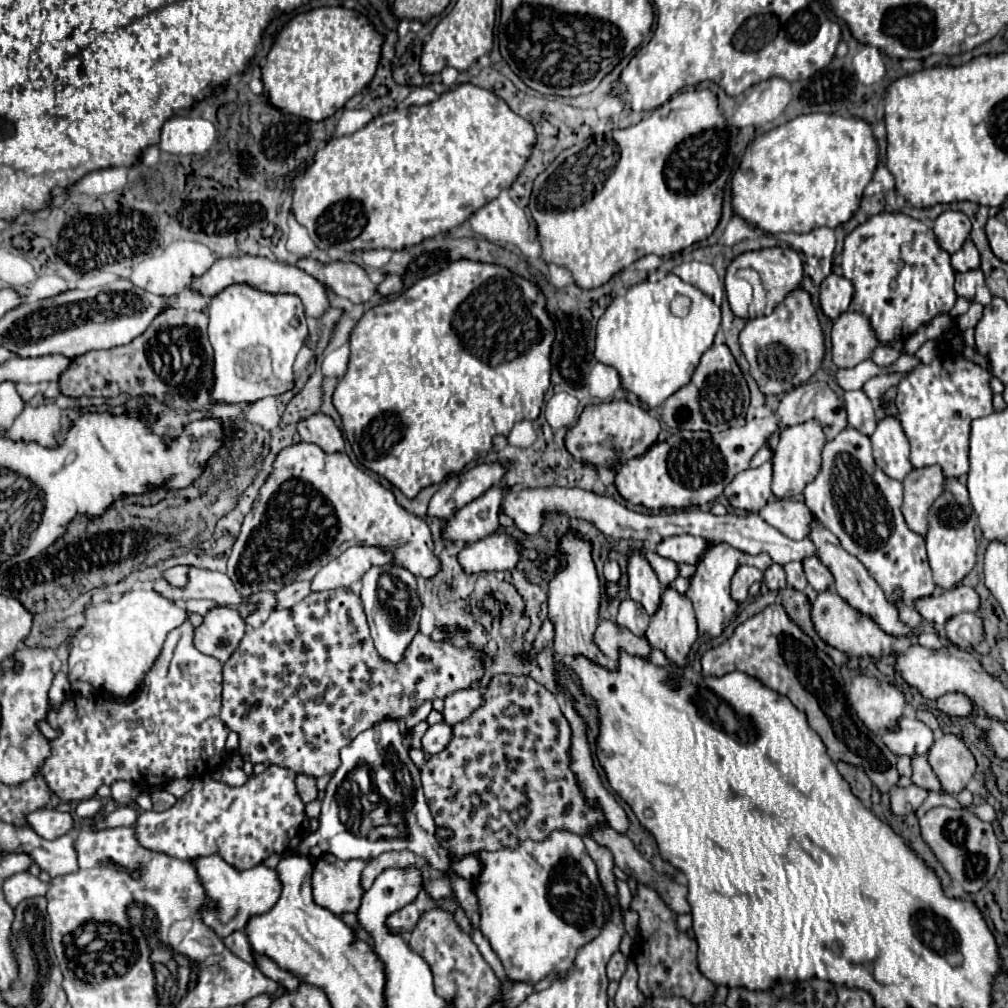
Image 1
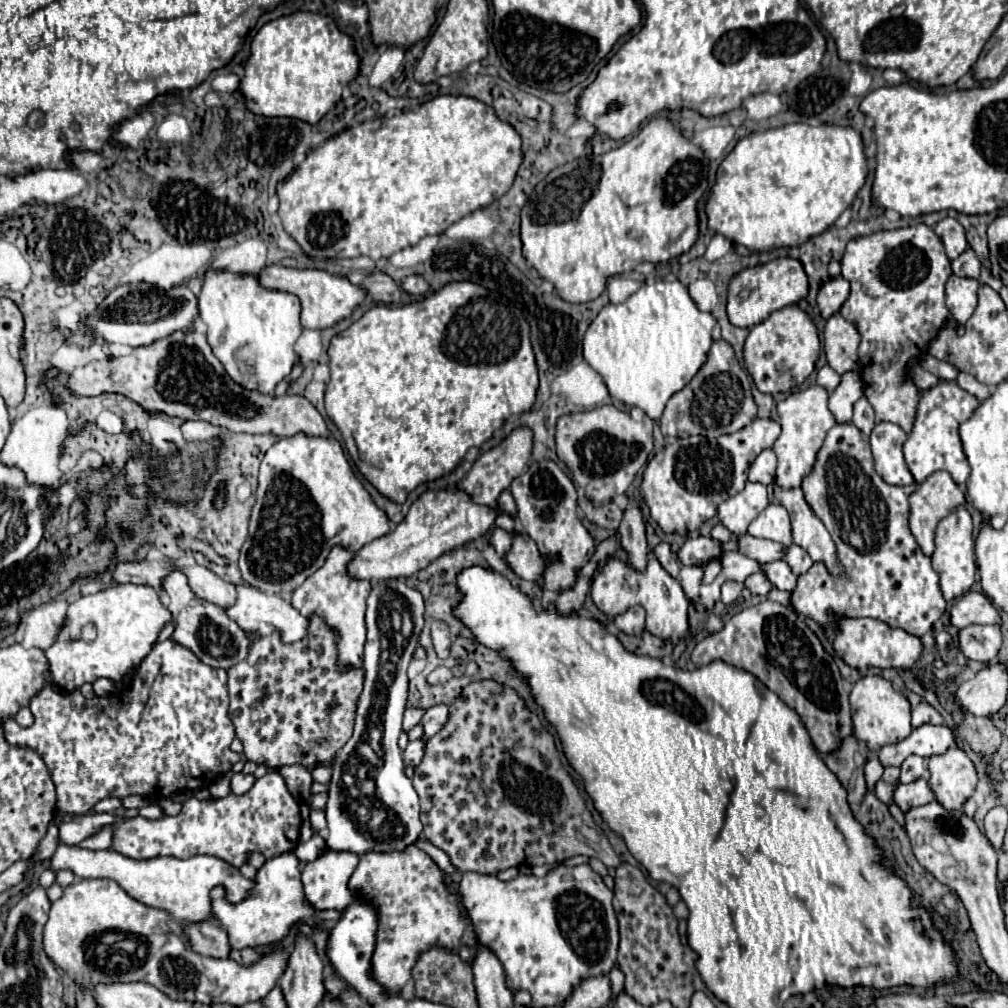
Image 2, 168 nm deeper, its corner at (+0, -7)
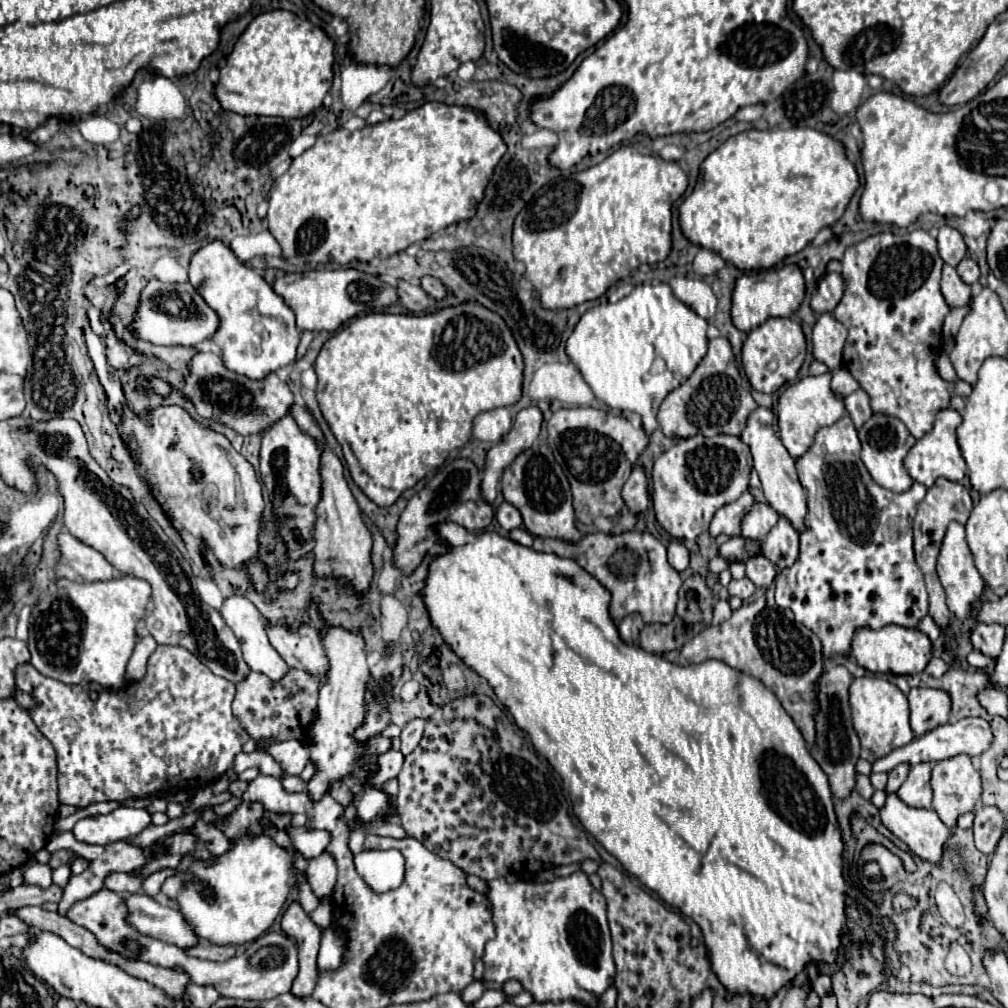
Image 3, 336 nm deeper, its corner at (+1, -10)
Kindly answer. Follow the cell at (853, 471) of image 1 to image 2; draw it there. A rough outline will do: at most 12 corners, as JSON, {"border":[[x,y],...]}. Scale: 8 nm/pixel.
{"border":[[836,424],[802,480],[842,574],[798,576],[796,614],[924,636],[946,612],[908,496]]}

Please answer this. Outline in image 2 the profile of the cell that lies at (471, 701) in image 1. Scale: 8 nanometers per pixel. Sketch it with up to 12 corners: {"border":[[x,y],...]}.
{"border":[[448,706],[428,708],[420,720],[422,740],[432,738],[448,720]]}

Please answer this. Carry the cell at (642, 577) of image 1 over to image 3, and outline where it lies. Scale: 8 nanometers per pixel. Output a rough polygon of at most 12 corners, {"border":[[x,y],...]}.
{"border":[[635,467],[623,487],[629,513],[645,513],[649,505],[647,477]]}

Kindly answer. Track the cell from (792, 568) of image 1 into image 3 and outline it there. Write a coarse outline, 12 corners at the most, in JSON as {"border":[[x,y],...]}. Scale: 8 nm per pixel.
{"border":[[761,553],[745,563],[757,587],[769,587],[779,569]]}

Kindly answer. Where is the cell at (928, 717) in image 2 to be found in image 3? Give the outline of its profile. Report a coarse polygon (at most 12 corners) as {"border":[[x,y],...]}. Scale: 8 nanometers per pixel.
{"border":[[911,689],[911,729],[917,735],[949,721],[949,695]]}

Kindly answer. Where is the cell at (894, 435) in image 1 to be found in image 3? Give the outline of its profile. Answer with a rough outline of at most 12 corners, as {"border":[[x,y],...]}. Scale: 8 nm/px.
{"border":[[893,417],[859,431],[861,459],[895,493],[913,485],[903,459],[915,437]]}

